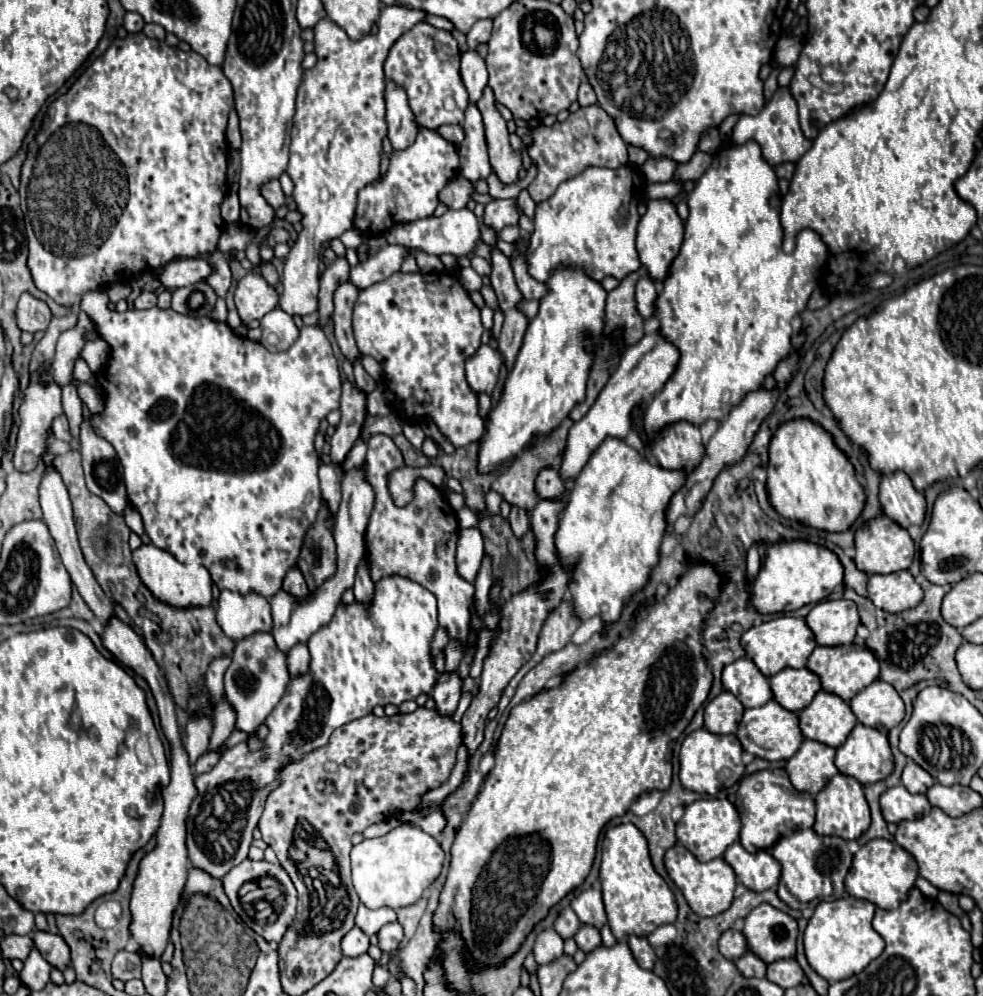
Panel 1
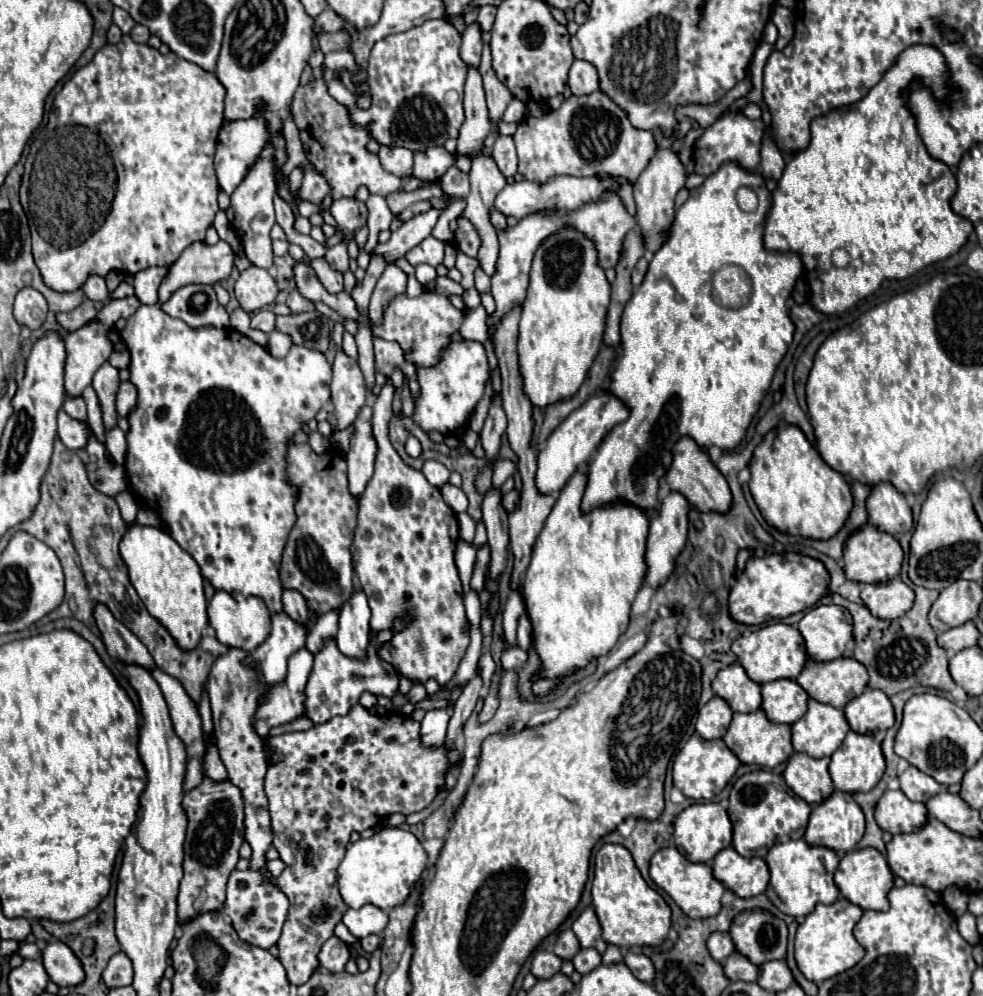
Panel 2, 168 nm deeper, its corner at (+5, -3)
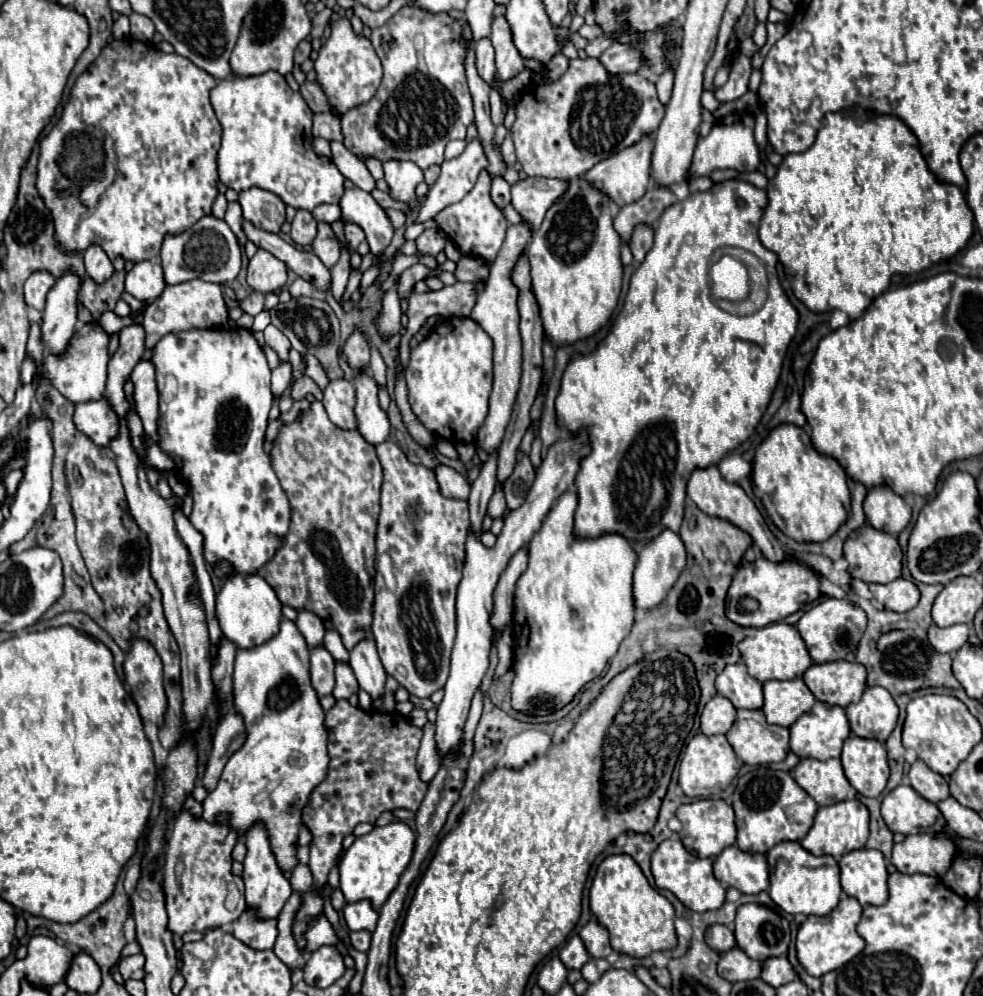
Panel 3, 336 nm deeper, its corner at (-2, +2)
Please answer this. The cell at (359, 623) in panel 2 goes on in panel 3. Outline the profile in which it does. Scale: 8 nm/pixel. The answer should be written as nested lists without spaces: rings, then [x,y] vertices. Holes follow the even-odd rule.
[[[361,640],[349,658],[349,666],[355,672],[359,688],[365,690],[371,700],[377,700],[385,694],[385,668],[377,656],[377,646],[373,640]]]

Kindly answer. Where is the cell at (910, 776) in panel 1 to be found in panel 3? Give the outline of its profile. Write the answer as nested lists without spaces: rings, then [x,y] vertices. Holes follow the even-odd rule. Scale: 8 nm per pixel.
[[[921,760],[911,764],[909,780],[911,780],[911,786],[915,788],[915,792],[933,804],[949,798],[949,786],[947,786],[945,778],[937,772],[929,770],[929,766]]]

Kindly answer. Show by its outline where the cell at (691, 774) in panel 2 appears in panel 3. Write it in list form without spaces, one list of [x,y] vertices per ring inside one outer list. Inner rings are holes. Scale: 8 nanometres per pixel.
[[[695,734],[687,744],[679,764],[679,786],[689,798],[713,798],[733,782],[737,770],[739,770],[737,756],[725,736]]]

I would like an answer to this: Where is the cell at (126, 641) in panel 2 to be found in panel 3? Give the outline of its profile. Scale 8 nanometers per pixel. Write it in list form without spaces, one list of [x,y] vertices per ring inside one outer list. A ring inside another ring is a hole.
[[[133,640],[125,658],[125,682],[143,720],[163,724],[167,696],[163,692],[163,664],[147,640]]]

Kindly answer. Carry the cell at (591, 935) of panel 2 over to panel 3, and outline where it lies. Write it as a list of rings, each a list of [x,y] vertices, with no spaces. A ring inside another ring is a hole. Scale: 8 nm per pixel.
[[[591,920],[587,926],[581,928],[579,938],[583,940],[591,958],[607,958],[613,952],[607,930],[603,926],[599,926],[595,920]]]

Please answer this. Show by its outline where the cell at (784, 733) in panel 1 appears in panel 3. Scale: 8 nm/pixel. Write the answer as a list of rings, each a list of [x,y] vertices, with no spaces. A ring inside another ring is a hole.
[[[737,710],[727,740],[737,758],[751,766],[781,762],[789,752],[789,730],[767,724],[761,710]]]

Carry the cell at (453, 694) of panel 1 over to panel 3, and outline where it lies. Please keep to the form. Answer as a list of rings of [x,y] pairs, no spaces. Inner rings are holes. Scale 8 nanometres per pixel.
[[[427,722],[423,726],[423,740],[421,740],[421,748],[417,754],[417,770],[419,770],[419,778],[429,784],[437,770],[439,770],[439,754],[435,750],[435,724]]]

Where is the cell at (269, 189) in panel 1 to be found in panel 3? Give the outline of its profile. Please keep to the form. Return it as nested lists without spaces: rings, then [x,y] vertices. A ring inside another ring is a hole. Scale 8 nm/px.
[[[297,210],[293,222],[291,222],[291,238],[299,246],[307,246],[313,242],[317,234],[317,220],[309,210]]]

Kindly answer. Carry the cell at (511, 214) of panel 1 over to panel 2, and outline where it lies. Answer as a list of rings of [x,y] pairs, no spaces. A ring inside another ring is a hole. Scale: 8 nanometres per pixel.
[[[606,175],[602,181],[598,177],[554,177],[550,181],[546,181],[542,187],[536,185],[536,183],[530,183],[530,181],[520,181],[520,183],[512,183],[512,185],[506,185],[498,195],[496,195],[496,201],[494,201],[494,209],[500,211],[504,217],[516,217],[516,219],[522,219],[530,213],[536,213],[536,211],[548,211],[552,207],[556,207],[560,213],[566,213],[566,211],[574,211],[578,209],[580,205],[588,203],[588,201],[594,201],[594,199],[600,199],[604,189],[616,189],[618,195],[622,197],[626,209],[630,215],[636,215],[636,207],[634,207],[634,199],[632,199],[632,185],[624,185],[624,187],[616,187],[612,183],[612,179]]]

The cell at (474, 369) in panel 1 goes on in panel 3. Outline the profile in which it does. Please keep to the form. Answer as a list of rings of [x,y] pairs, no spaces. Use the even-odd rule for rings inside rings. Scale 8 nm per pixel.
[[[463,316],[445,318],[441,324],[433,326],[431,334],[423,338],[423,342],[411,348],[409,366],[407,366],[407,382],[409,382],[411,408],[427,430],[431,430],[435,436],[455,446],[473,444],[477,430],[487,418],[487,402],[489,402],[491,382],[493,382],[493,340],[471,318],[463,318]]]

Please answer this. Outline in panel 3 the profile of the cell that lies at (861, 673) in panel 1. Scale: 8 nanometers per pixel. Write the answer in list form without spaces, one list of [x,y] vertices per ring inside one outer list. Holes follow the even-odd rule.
[[[827,662],[827,664],[811,664],[805,674],[803,682],[815,696],[815,700],[827,706],[841,706],[847,708],[851,702],[859,700],[865,690],[867,672],[857,662]]]

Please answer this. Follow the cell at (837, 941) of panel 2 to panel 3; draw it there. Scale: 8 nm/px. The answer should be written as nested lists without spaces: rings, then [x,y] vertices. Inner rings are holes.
[[[843,894],[837,908],[831,914],[807,916],[807,920],[799,926],[797,940],[795,940],[797,960],[811,976],[819,978],[819,976],[847,964],[851,958],[855,958],[865,948],[865,940],[855,930],[859,918],[861,918],[861,912],[863,912],[861,904],[855,898]]]

